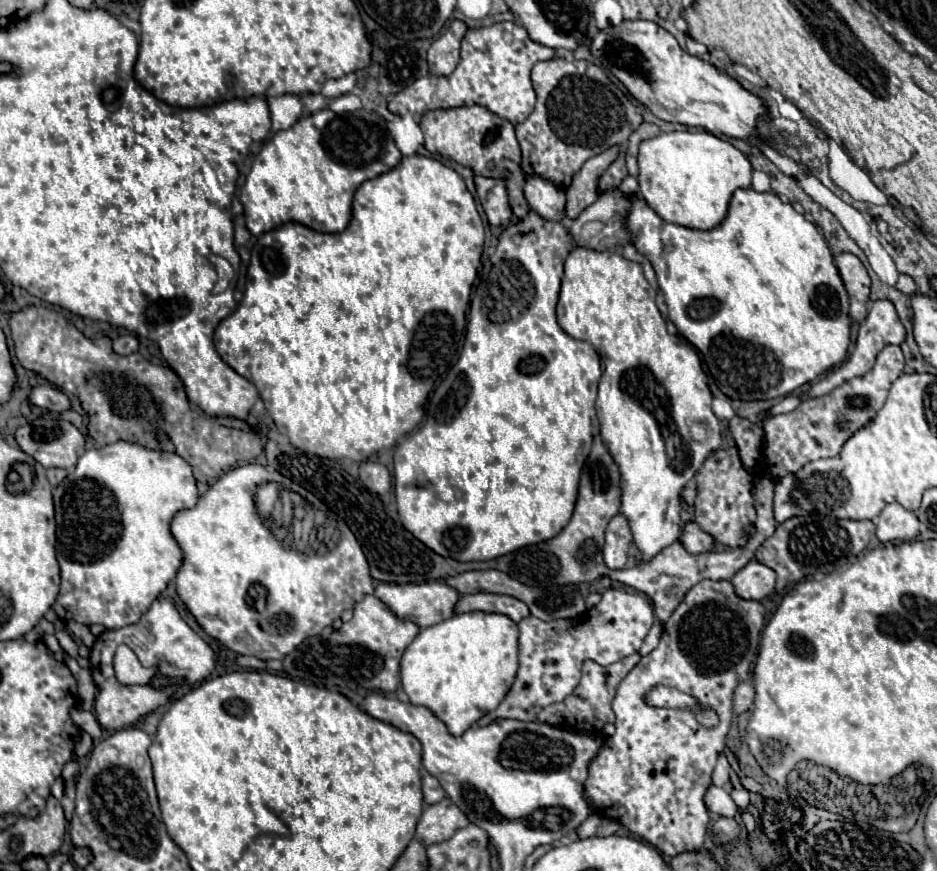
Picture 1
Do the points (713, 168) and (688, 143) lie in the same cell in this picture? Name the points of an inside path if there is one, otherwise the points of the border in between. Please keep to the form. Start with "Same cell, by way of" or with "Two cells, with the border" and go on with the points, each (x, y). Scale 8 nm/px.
Same cell, by way of (701, 154)

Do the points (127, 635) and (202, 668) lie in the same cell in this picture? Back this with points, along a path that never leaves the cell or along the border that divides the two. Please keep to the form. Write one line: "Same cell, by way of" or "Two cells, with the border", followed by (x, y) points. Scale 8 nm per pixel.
Same cell, by way of (164, 645)

